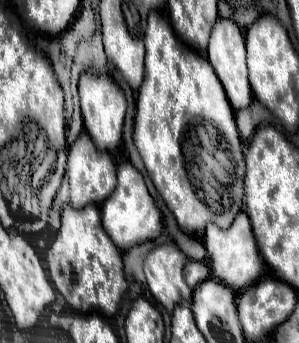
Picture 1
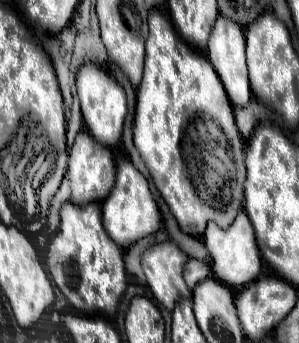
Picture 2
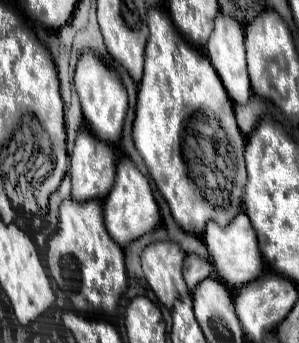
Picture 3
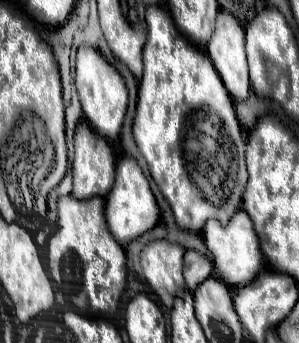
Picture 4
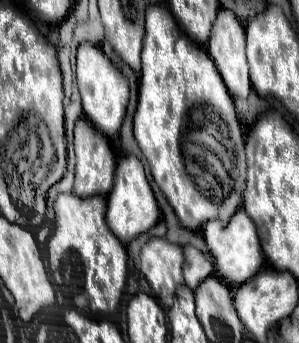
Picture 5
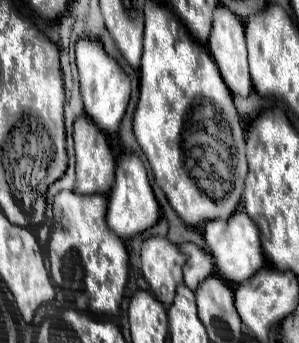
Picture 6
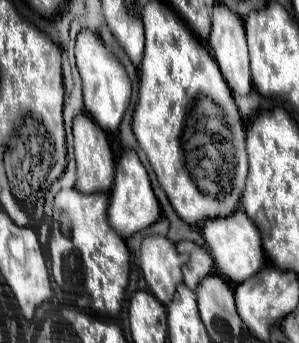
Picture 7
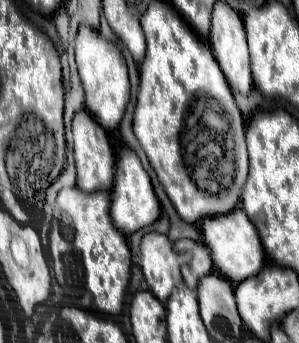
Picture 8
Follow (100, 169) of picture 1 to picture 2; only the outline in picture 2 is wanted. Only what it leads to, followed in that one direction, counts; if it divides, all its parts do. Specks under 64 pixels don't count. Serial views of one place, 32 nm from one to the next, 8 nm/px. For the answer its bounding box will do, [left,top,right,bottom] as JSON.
[68,130,116,206]

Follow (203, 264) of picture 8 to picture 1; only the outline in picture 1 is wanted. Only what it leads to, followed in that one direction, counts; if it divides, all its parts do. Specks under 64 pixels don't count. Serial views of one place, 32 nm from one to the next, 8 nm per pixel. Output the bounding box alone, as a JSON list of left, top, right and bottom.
[184,262,210,288]

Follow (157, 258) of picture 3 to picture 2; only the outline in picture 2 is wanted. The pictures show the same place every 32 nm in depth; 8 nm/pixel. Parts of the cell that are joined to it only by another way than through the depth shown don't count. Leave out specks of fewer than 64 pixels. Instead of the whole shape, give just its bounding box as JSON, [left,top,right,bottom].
[142,242,188,310]

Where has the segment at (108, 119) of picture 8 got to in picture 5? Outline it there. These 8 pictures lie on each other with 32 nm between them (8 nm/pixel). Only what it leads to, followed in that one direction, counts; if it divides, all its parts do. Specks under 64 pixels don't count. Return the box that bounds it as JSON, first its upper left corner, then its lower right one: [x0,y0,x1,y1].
[76,44,128,136]

